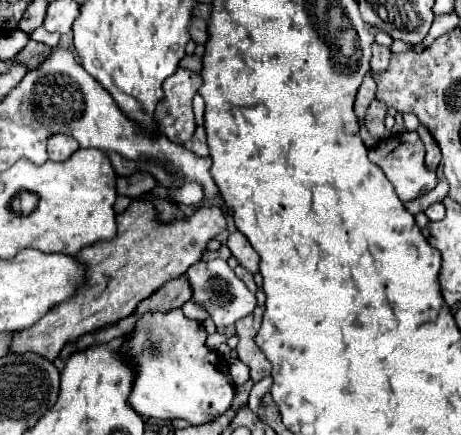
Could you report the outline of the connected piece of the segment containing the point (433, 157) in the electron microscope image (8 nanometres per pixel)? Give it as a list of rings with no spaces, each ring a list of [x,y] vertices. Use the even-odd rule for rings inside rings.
[[[420,125],[416,131],[418,131],[418,135],[420,135],[420,139],[422,139],[424,147],[426,147],[426,165],[428,165],[428,169],[438,171],[438,165],[440,165],[440,159],[442,159],[442,155],[440,155],[440,147],[436,145],[434,137],[432,137],[422,125]]]

